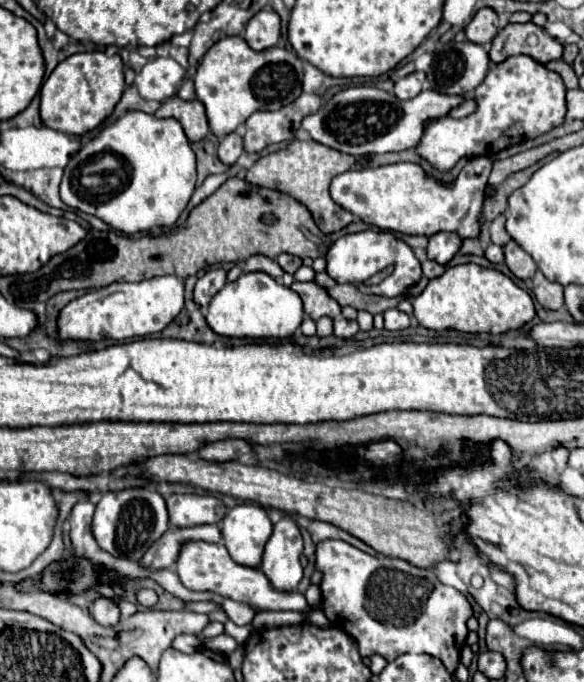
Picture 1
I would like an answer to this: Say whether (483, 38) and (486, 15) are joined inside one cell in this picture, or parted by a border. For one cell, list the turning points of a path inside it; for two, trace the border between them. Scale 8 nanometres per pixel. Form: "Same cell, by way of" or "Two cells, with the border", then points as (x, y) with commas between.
Same cell, by way of (487, 26)

